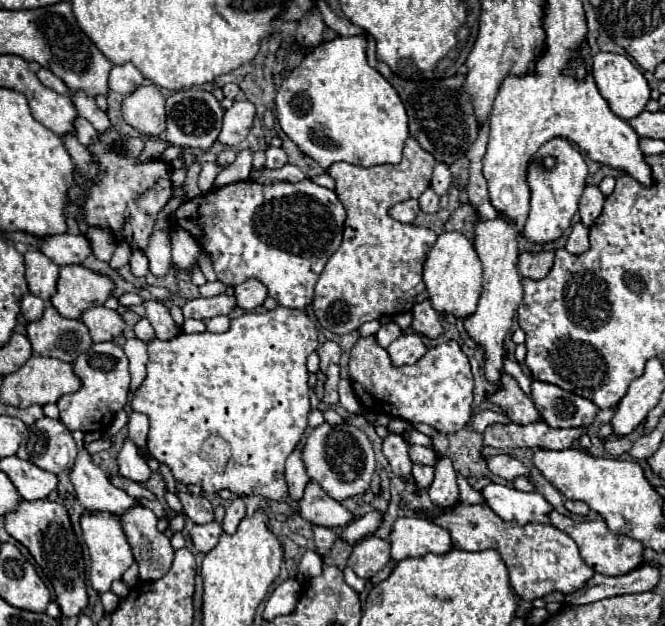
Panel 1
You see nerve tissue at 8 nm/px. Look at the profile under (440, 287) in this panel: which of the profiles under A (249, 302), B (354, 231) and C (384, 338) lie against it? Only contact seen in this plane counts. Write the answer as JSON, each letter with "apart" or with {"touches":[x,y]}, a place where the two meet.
{"A":"apart","B":{"touches":[422,266]},"C":"apart"}

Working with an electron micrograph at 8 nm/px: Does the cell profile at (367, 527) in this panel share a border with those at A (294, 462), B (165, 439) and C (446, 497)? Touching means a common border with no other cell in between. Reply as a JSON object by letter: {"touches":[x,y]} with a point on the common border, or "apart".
{"A":"apart","B":{"touches":[346,526]},"C":"apart"}

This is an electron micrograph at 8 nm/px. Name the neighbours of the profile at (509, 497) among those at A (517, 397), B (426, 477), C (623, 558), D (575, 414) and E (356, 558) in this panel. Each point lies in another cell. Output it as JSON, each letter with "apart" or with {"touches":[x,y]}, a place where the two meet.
{"A":"apart","B":"apart","C":{"touches":[548,516]},"D":"apart","E":"apart"}

